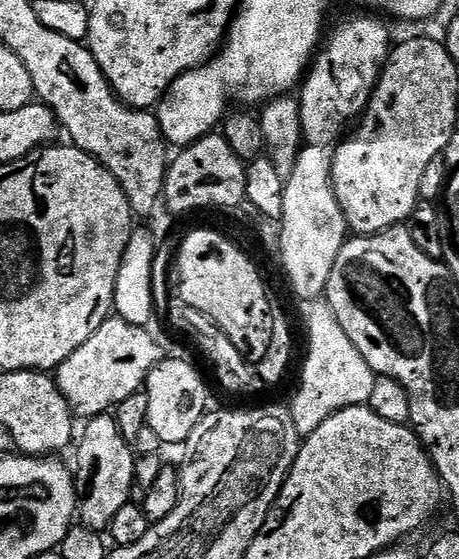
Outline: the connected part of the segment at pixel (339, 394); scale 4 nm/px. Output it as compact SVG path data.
M318 302L313 305L314 308L306 316L306 332L310 335L310 345L306 348L306 361L302 364L302 381L298 384L298 393L294 396L294 401L289 401L290 417L296 422L296 430L299 437L305 438L319 428L332 414L336 414L345 408L352 406L369 405L372 398L372 386L376 379L376 374L364 362L364 354L352 346L352 338L344 334L344 326L332 314L329 304Z

